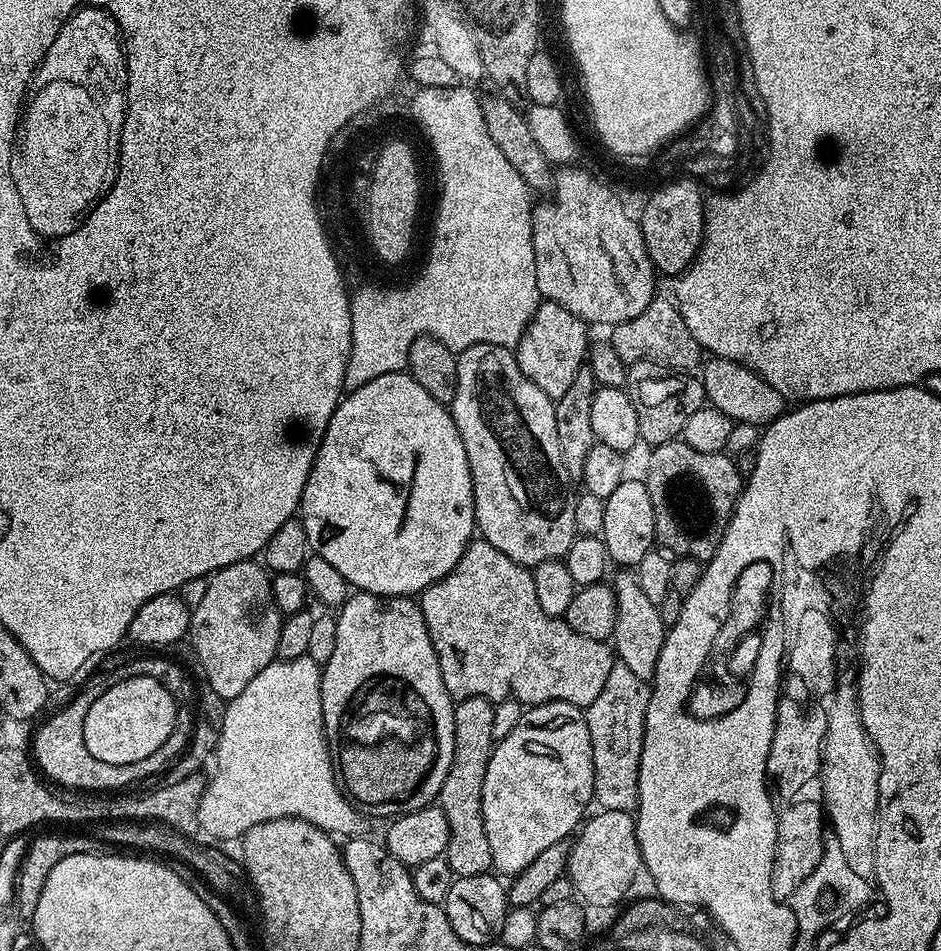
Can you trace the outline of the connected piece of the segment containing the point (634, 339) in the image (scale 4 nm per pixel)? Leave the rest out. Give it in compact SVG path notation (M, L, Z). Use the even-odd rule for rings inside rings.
M668 298L652 299L646 310L642 310L642 314L615 325L611 332L612 349L618 354L618 358L622 358L625 362L655 360L657 364L663 364L672 370L692 370L692 367L697 363L696 368L702 360L700 344L694 342L694 338L686 330L686 324L682 322L675 303Z

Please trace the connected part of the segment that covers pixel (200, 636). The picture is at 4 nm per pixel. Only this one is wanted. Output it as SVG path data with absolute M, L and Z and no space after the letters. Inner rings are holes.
M255 559L239 560L236 564L231 564L225 568L219 568L217 572L211 573L207 577L208 585L206 586L206 594L202 594L202 602L198 602L190 612L188 621L188 636L192 640L192 648L196 651L196 660L200 663L200 668L204 671L203 683L210 689L214 690L214 694L220 696L221 701L227 702L233 700L238 694L242 694L242 690L246 690L248 683L252 681L267 664L273 663L277 659L276 654L276 635L280 632L282 623L282 613L270 599L270 576L267 571Z

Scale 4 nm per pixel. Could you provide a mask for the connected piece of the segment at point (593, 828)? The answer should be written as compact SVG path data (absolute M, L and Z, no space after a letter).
M600 810L596 814L589 820L587 817L579 825L571 841L566 875L572 883L573 893L577 897L581 896L579 899L585 905L612 908L625 899L623 896L627 894L628 887L635 882L636 875L642 872L640 844L636 841L636 821L629 813Z

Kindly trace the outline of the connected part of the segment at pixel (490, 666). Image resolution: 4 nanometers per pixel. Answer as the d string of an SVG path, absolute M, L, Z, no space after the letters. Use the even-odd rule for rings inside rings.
M473 538L465 545L464 552L448 576L443 576L436 584L419 593L420 613L424 615L432 648L440 663L442 682L449 696L457 701L466 700L469 696L481 696L493 702L512 697L524 706L549 704L557 700L581 710L598 697L610 665L609 645L595 640L596 664L552 664L548 656L556 656L556 648L564 644L560 636L568 636L568 626L563 619L548 616L541 610L535 598L532 575L525 565L506 558L506 554L490 546L490 542Z

